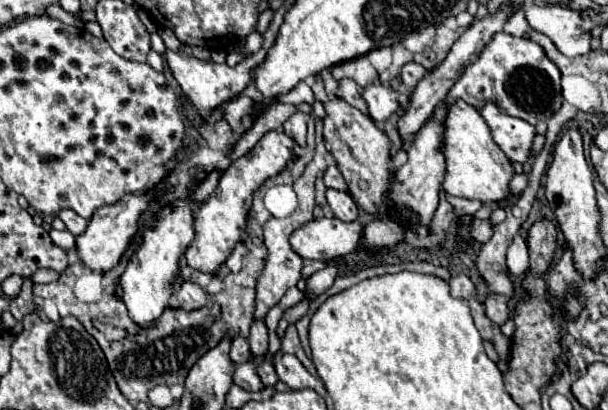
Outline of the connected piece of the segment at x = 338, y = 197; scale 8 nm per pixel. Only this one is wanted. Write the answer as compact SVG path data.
M327 190L327 202L329 202L335 218L339 218L343 222L353 222L359 214L359 208L357 208L357 204L349 192Z

